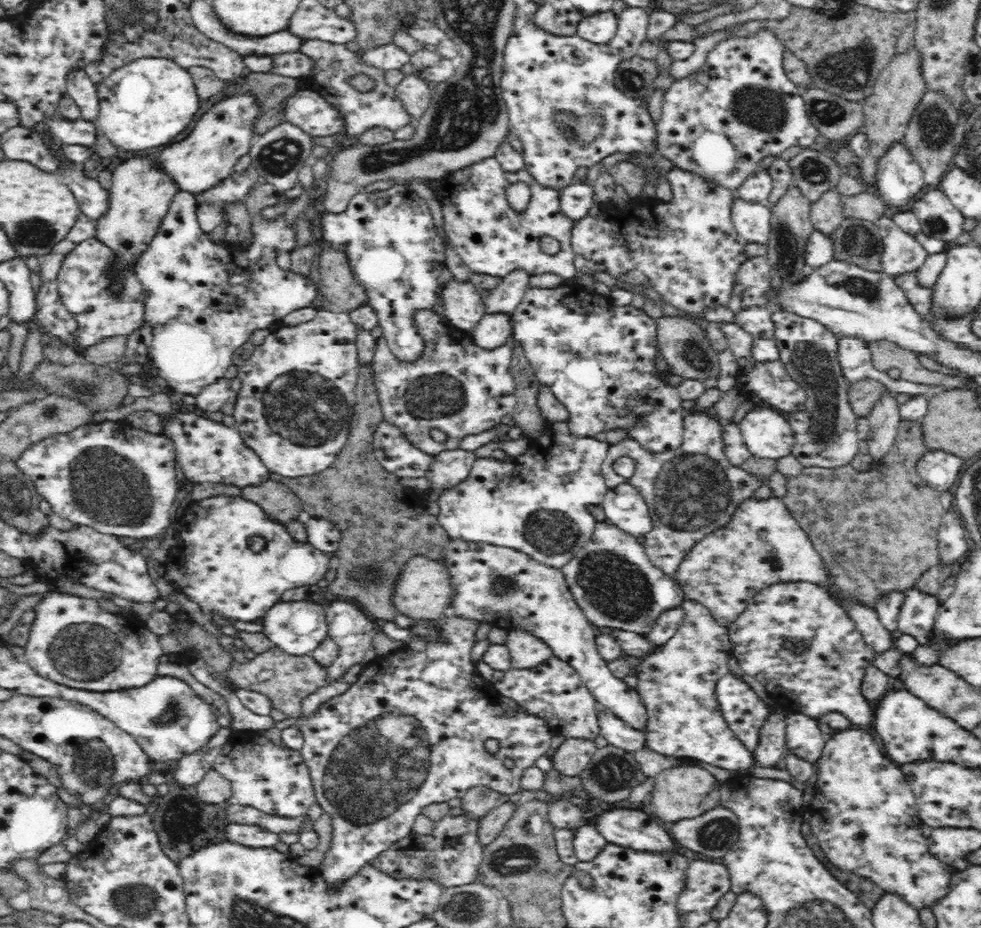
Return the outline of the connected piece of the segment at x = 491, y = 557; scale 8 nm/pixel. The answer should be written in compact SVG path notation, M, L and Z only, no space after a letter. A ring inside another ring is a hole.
M456 539L447 545L447 556L443 561L451 570L455 588L459 592L449 615L470 617L506 631L532 631L550 645L558 659L578 672L599 707L608 710L633 730L643 731L646 728L648 709L640 691L636 687L630 688L622 678L614 675L600 655L596 645L599 629L591 624L574 600L564 571L542 565L512 549L464 543L464 540Z

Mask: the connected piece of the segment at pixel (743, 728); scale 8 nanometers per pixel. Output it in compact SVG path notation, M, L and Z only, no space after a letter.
M726 674L716 683L715 695L719 709L730 730L752 755L759 740L759 730L764 724L770 706L755 689L748 688L738 676Z

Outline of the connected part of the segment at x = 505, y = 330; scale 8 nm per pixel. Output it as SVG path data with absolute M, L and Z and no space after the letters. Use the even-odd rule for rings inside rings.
M485 313L475 329L469 333L482 348L498 348L512 337L513 319L510 313Z

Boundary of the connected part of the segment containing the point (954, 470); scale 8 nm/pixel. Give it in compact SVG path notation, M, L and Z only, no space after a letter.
M932 449L918 457L915 470L920 478L936 491L948 491L956 482L963 459L955 454Z

